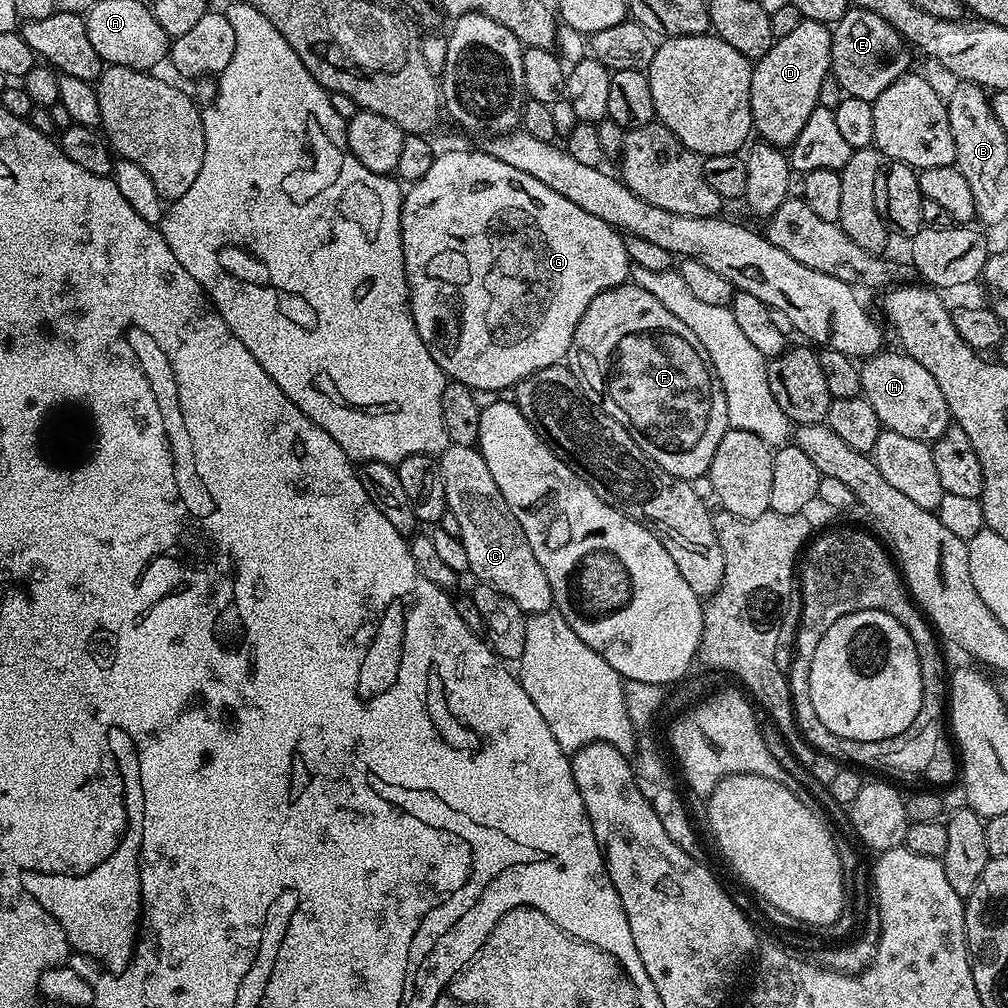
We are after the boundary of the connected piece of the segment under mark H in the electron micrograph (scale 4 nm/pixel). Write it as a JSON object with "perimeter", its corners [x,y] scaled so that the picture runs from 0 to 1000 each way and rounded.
{"perimeter":[[[874,348],[854,362],[855,392],[863,399],[863,403],[867,403],[867,411],[871,411],[874,422],[880,428],[895,431],[898,435],[928,438],[942,422],[938,395],[935,395],[931,379],[913,359],[898,349],[889,349]]]}

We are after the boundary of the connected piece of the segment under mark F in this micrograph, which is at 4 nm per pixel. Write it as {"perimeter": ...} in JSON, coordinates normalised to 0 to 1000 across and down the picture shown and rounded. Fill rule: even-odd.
{"perimeter":[[[626,280],[593,292],[581,304],[581,312],[577,312],[569,327],[562,363],[575,380],[582,397],[616,421],[657,467],[684,478],[690,478],[701,469],[708,446],[712,446],[712,438],[716,438],[724,424],[720,391],[696,339],[649,292]]]}

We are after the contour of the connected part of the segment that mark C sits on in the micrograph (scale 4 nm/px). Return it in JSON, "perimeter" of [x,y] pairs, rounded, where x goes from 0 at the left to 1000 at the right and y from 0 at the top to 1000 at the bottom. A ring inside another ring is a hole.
{"perimeter":[[[445,439],[435,455],[444,507],[454,514],[457,523],[456,537],[462,542],[464,567],[472,570],[475,578],[498,585],[522,609],[545,606],[549,602],[546,577],[542,577],[542,568],[534,562],[534,554],[530,554],[530,546],[526,546],[514,514],[502,502],[502,494],[498,494],[498,486],[494,486],[475,443]]]}

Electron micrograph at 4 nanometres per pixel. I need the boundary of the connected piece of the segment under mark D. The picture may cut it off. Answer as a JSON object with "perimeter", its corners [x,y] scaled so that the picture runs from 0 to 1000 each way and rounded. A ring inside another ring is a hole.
{"perimeter":[[[795,19],[785,34],[770,38],[760,54],[746,63],[744,109],[749,134],[757,142],[781,148],[796,133],[800,117],[812,105],[812,88],[825,65],[825,33],[822,25]]]}

